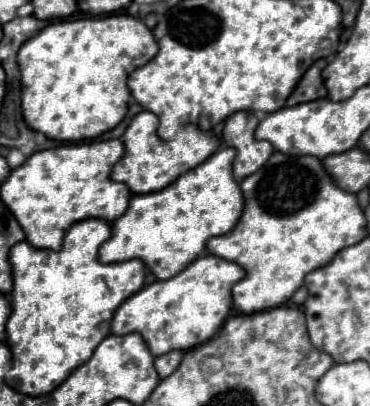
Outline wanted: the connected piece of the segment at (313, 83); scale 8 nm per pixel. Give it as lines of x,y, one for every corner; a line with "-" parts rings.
318,60
318,62
314,62
314,66
310,66
310,70
302,76
298,86
294,88
294,92
286,100
286,106
312,102
312,100
318,100
318,98
322,98
326,94
324,82
322,82
322,76
320,76
324,66
326,66
326,60

